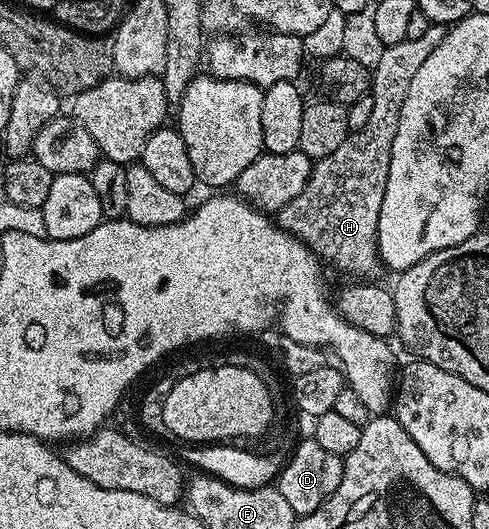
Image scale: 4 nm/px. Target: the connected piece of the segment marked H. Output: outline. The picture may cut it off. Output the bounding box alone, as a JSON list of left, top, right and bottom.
[276,24,446,282]

